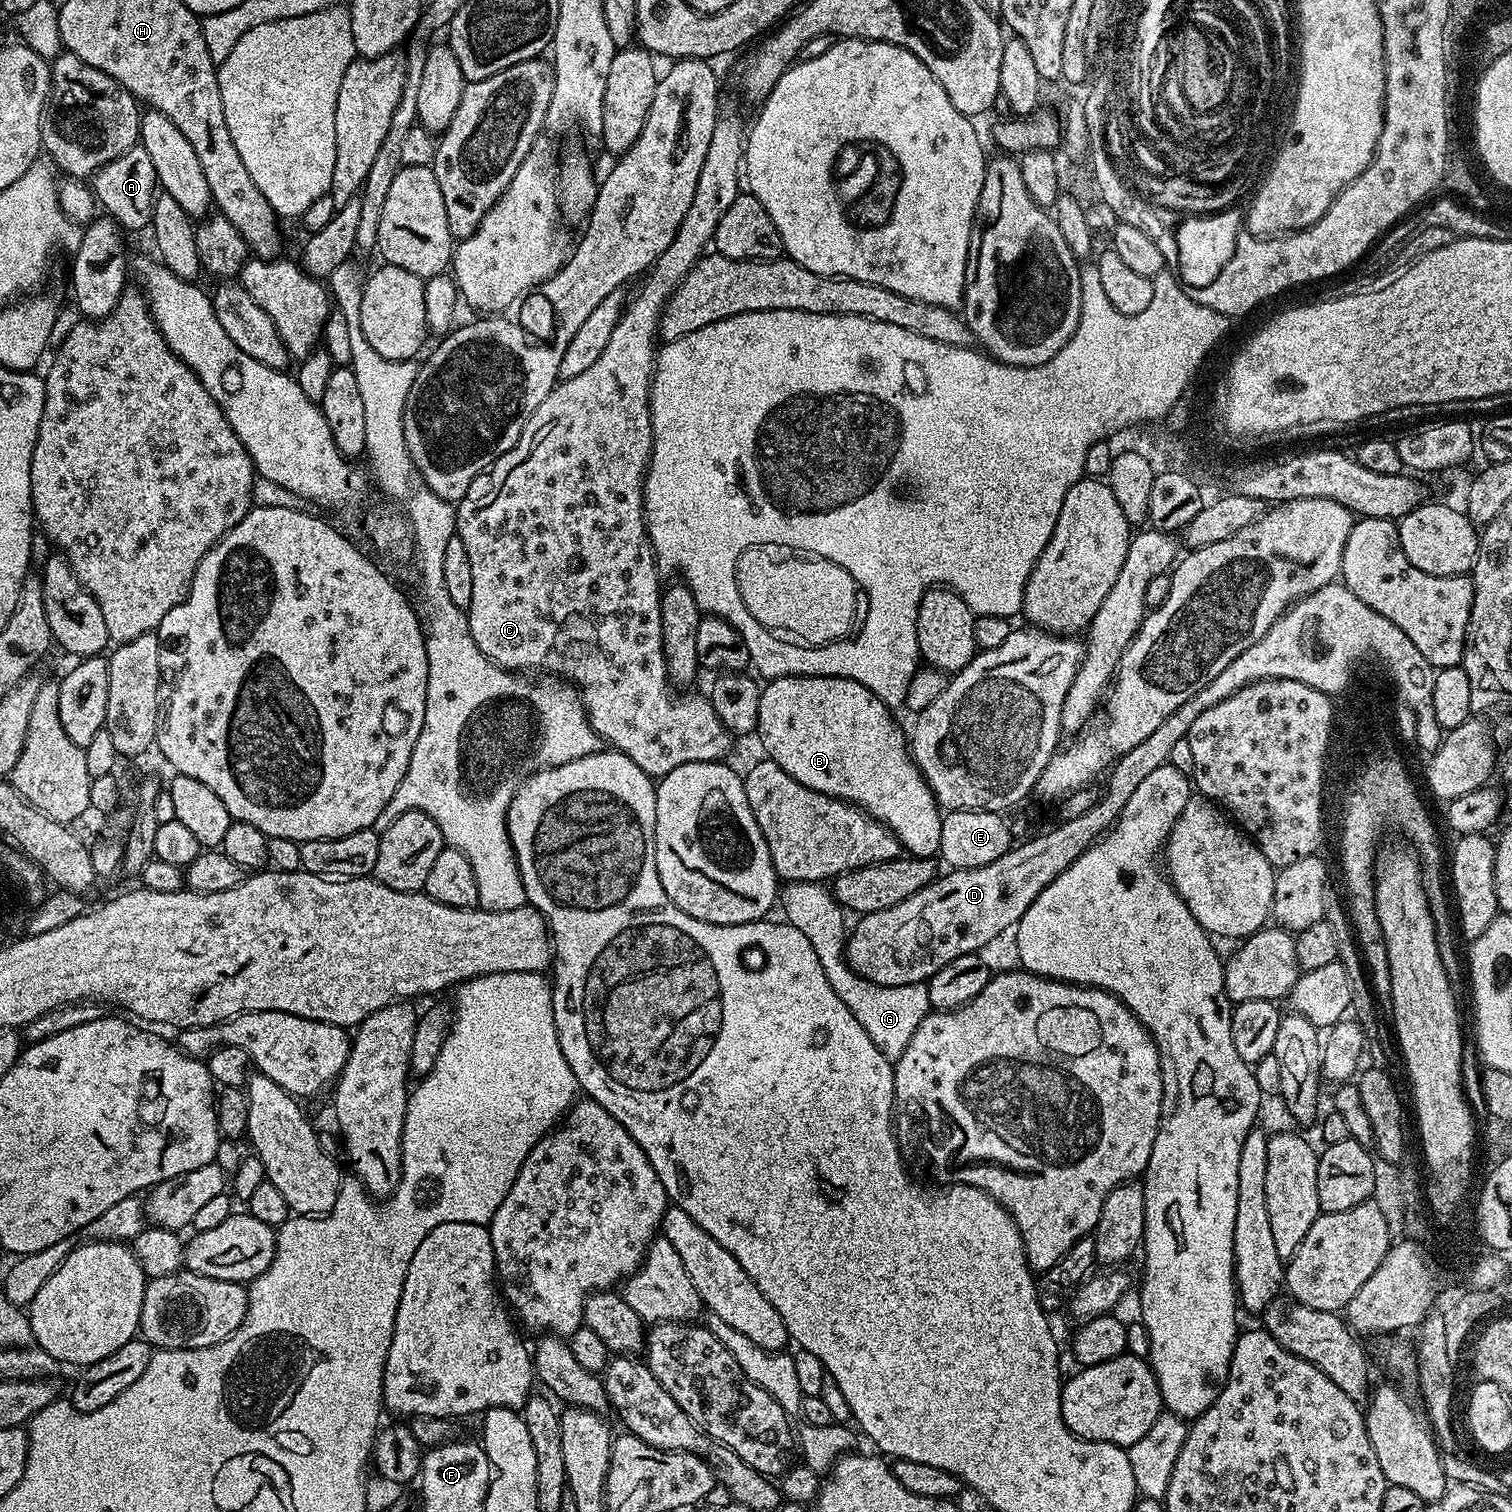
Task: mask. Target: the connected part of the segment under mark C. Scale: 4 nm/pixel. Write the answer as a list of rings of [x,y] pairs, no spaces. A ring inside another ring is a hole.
[[[721,111],[714,122],[714,134],[710,134],[710,150],[706,150],[702,174],[698,174],[694,202],[690,202],[690,210],[686,210],[686,218],[682,218],[682,226],[674,242],[670,242],[670,246],[666,246],[666,250],[656,259],[654,271],[643,281],[645,284],[637,290],[636,297],[633,300],[631,297],[627,301],[624,311],[620,314],[618,326],[614,326],[614,334],[610,334],[606,350],[602,350],[602,354],[594,361],[594,366],[590,366],[590,370],[557,383],[546,398],[546,402],[542,402],[542,406],[534,410],[514,447],[499,456],[488,471],[478,474],[478,478],[470,482],[470,490],[466,490],[464,497],[458,501],[456,510],[456,535],[462,538],[462,546],[466,546],[466,554],[470,557],[470,579],[474,582],[474,587],[470,589],[470,606],[466,611],[470,634],[474,642],[478,642],[478,650],[482,650],[486,658],[490,658],[501,668],[509,670],[541,668],[539,670],[541,673],[555,674],[571,682],[578,689],[590,726],[599,734],[601,741],[615,751],[629,756],[644,773],[653,778],[670,774],[670,770],[686,766],[686,762],[723,761],[727,757],[724,755],[731,750],[734,743],[732,733],[718,718],[707,695],[699,696],[696,692],[688,692],[685,696],[672,696],[673,689],[670,687],[668,667],[662,650],[660,617],[662,576],[657,569],[656,556],[652,552],[652,543],[648,537],[648,523],[644,521],[644,476],[648,473],[648,461],[652,458],[652,374],[656,366],[658,351],[656,340],[658,341],[660,336],[660,318],[664,314],[664,304],[672,297],[672,292],[680,284],[680,279],[699,262],[704,250],[700,248],[706,247],[707,244],[709,247],[710,241],[716,235],[718,222],[722,222],[722,214],[726,214],[726,210],[730,210],[730,205],[734,203],[734,198],[741,195],[745,147],[746,120],[744,124],[743,118],[738,113]]]

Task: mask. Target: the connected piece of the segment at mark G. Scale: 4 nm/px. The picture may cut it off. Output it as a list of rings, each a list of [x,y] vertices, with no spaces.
[[[821,947],[818,951],[818,962],[822,962],[822,970],[826,970],[826,979],[830,981],[834,994],[838,994],[842,1002],[846,1002],[850,1014],[854,1014],[854,1018],[862,1022],[862,1030],[870,1034],[870,1042],[874,1042],[874,1046],[878,1046],[878,1050],[882,1050],[888,1060],[895,1062],[902,1058],[902,1052],[906,1050],[906,1046],[910,1046],[910,1038],[914,1038],[914,1030],[918,1030],[929,1012],[933,1011],[927,983],[878,986],[852,971],[839,947]]]

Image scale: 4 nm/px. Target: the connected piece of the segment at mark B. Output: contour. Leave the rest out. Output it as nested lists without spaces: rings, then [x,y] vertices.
[[[783,676],[777,680],[767,681],[761,687],[756,732],[758,733],[758,737],[760,736],[761,746],[768,751],[765,752],[767,759],[773,760],[778,766],[782,766],[782,770],[786,770],[786,774],[790,774],[790,778],[794,778],[794,782],[802,782],[802,786],[806,786],[810,790],[821,792],[827,796],[837,796],[840,800],[847,800],[855,804],[863,812],[867,812],[869,816],[874,817],[879,824],[885,824],[900,839],[901,845],[911,855],[932,858],[940,850],[942,809],[937,804],[936,796],[930,790],[930,786],[925,782],[924,775],[920,772],[920,767],[912,760],[910,740],[906,735],[905,729],[903,732],[896,725],[896,720],[892,716],[895,716],[893,709],[887,708],[866,686],[862,686],[850,678],[834,678],[833,676]]]

